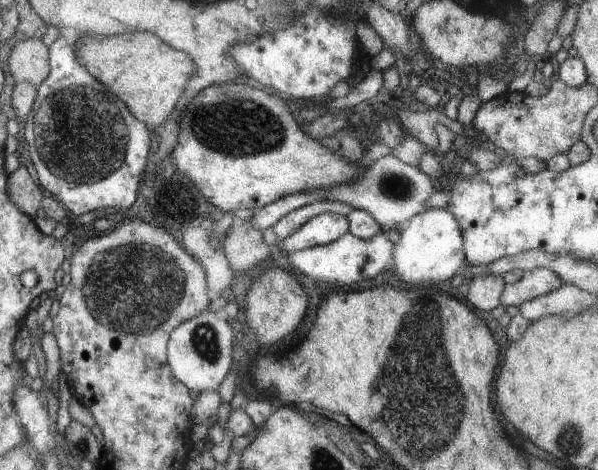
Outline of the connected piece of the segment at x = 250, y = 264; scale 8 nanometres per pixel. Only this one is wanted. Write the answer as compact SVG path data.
M235 221L225 234L223 254L234 274L248 273L269 256L269 246L250 221Z

